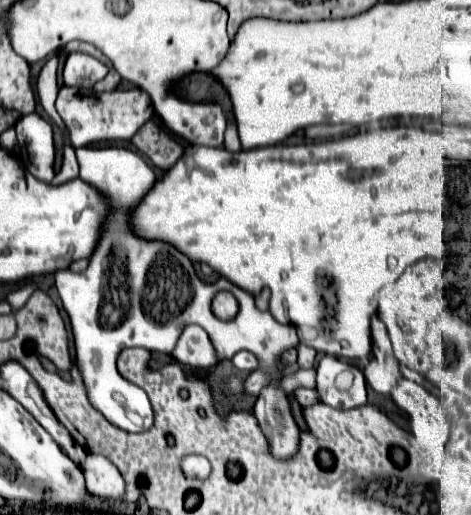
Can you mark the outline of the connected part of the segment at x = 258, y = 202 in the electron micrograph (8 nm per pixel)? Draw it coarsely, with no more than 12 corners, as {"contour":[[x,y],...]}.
{"contour":[[436,134],[186,146],[128,212],[338,358],[446,254]]}

